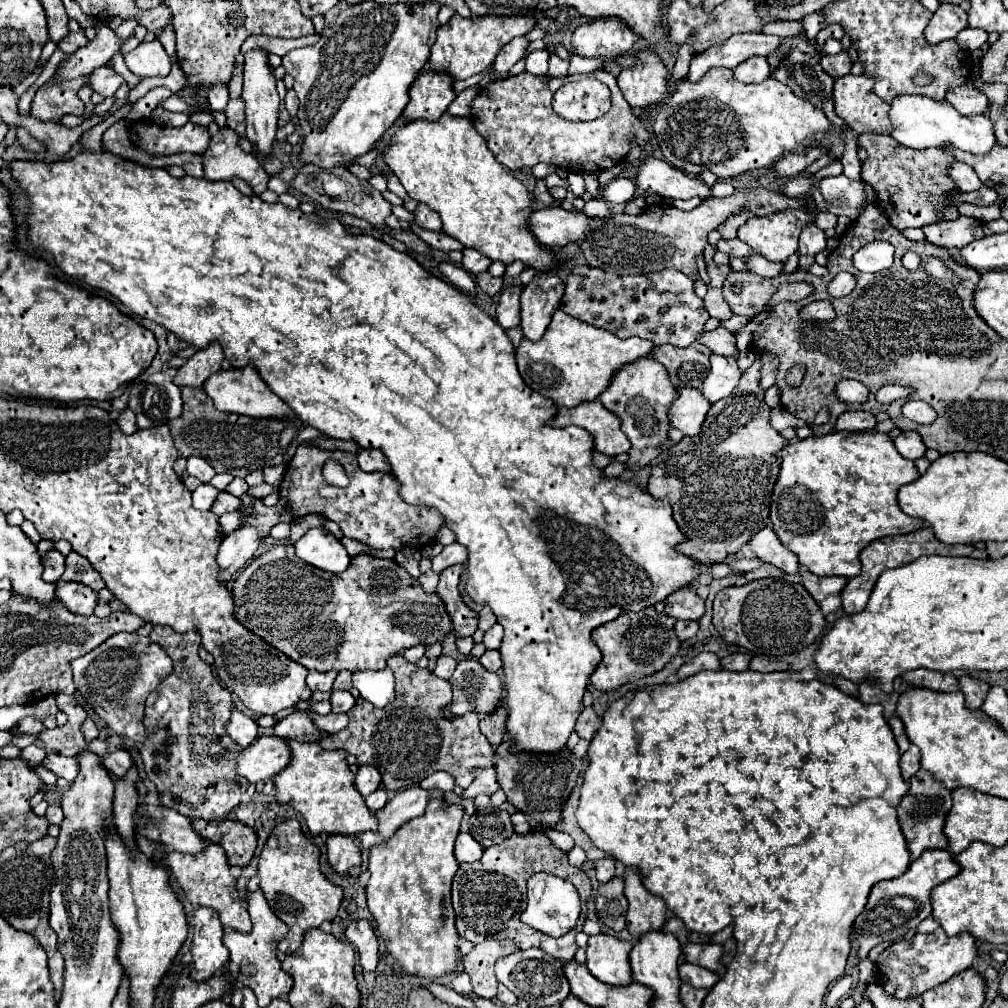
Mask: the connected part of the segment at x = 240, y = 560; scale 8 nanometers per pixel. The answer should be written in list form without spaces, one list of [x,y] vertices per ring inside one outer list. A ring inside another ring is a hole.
[[[244,526],[234,530],[232,534],[224,536],[220,548],[218,548],[218,582],[230,582],[232,576],[256,554],[256,550],[262,546],[262,540],[258,538],[256,528]]]

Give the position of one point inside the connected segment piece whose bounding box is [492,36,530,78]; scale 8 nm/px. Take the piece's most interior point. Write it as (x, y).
(513, 51)

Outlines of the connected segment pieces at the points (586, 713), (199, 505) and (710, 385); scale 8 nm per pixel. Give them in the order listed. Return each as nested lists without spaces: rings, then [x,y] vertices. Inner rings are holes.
[[[584,708],[576,722],[576,732],[584,740],[592,740],[592,736],[598,732],[600,726],[602,726],[602,720],[596,716],[596,712],[592,708]]]
[[[200,484],[194,492],[192,492],[192,506],[196,510],[210,510],[212,502],[216,500],[216,496],[220,494],[220,490],[212,488],[210,484]]]
[[[712,354],[710,362],[712,362],[712,368],[710,368],[700,392],[704,394],[706,400],[716,402],[716,400],[722,400],[724,396],[732,394],[732,390],[736,388],[738,380],[740,380],[740,372],[738,372],[734,356]]]

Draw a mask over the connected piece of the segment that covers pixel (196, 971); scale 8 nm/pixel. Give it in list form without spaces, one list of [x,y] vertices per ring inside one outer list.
[[[198,908],[194,912],[194,942],[192,942],[192,980],[204,982],[228,962],[228,948],[222,944],[222,922],[216,910]]]

